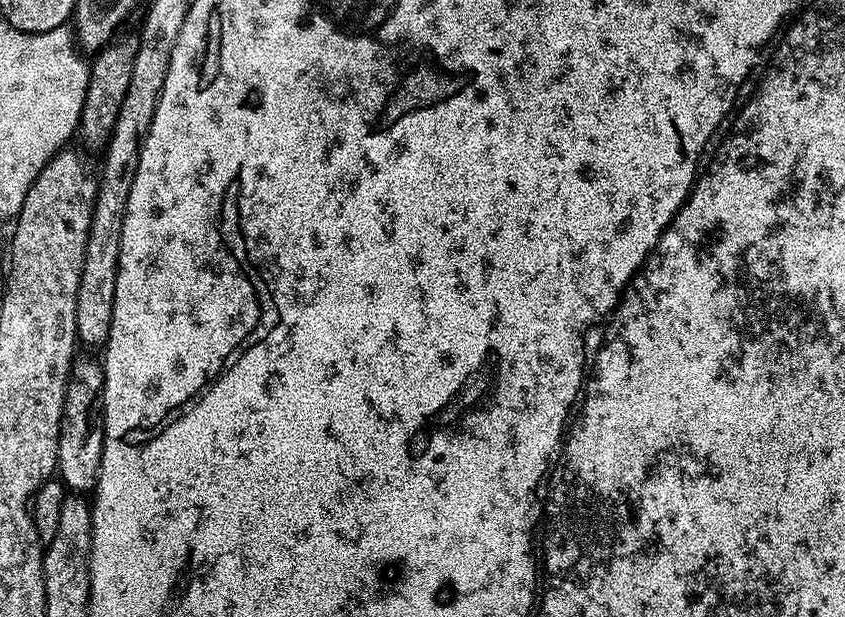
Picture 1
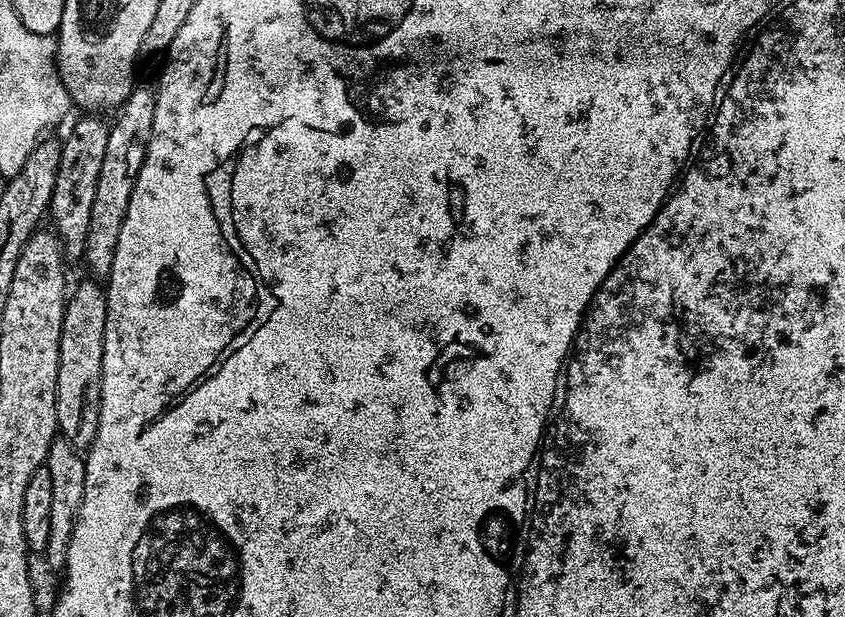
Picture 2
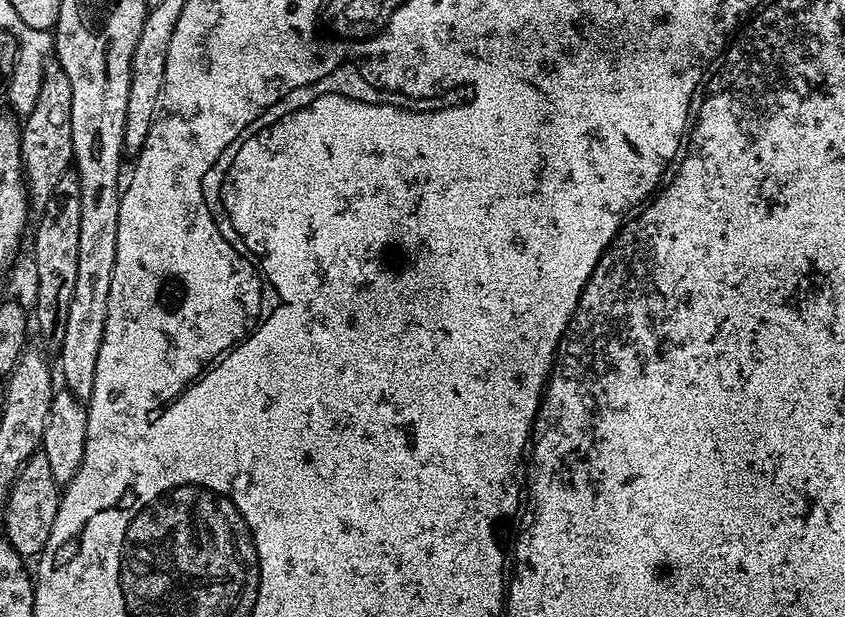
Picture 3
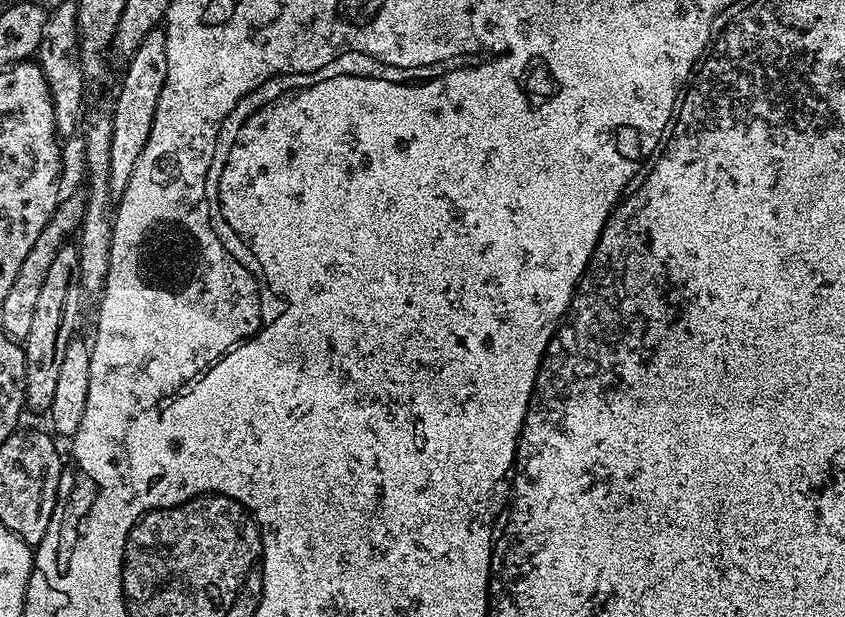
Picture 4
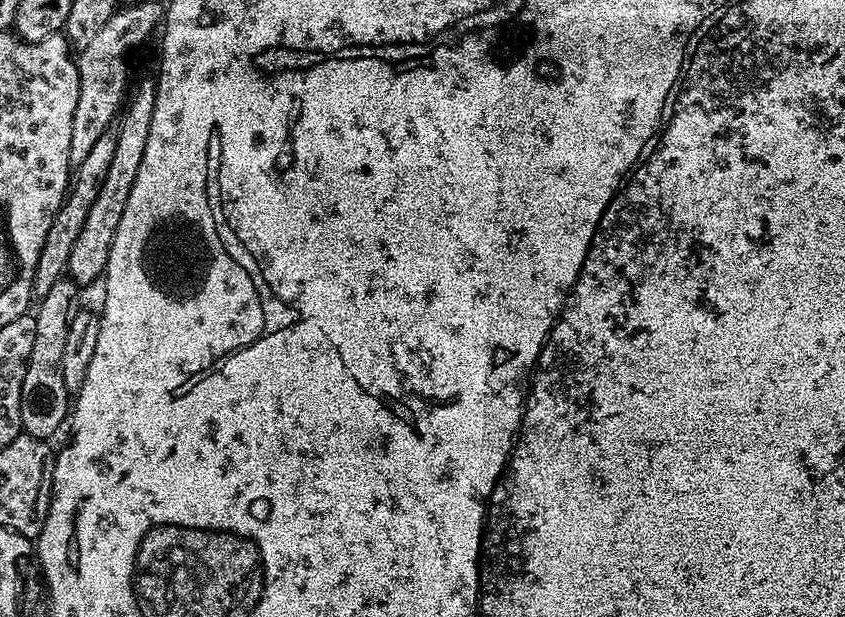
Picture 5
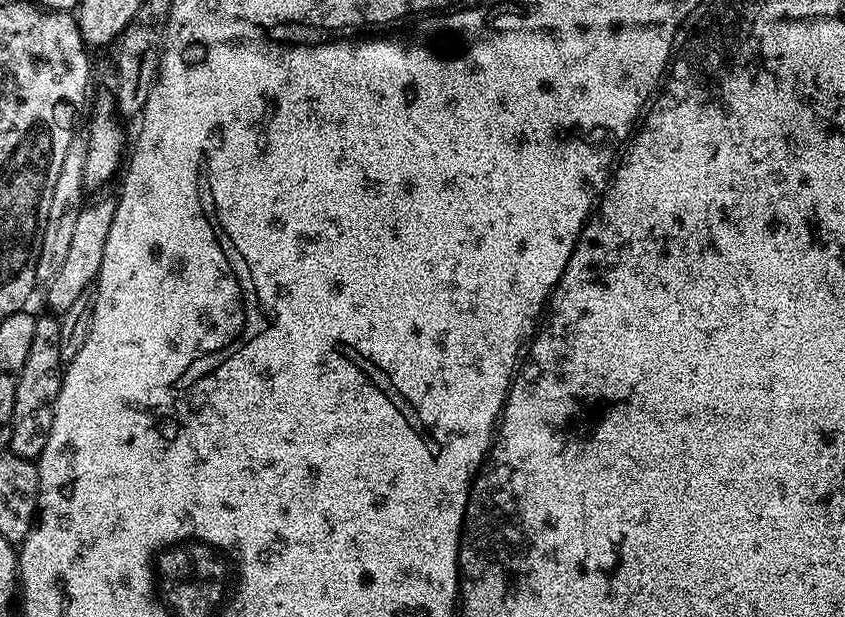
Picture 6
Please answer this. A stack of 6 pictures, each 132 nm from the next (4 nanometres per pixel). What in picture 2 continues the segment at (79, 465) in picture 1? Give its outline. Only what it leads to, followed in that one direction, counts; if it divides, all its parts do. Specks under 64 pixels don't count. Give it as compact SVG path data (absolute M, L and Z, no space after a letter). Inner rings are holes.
M91 279L71 289L64 305L62 334L58 342L58 386L54 398L59 435L77 450L92 447L100 421L100 379L106 334L108 297L105 289ZM89 280L89 281L88 281Z

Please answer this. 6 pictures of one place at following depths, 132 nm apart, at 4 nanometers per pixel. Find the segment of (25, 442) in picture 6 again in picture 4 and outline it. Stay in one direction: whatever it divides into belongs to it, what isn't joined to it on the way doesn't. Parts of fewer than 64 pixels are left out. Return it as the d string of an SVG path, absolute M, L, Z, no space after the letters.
M69 242L54 254L54 262L50 265L50 271L46 274L46 282L42 285L42 291L38 293L38 303L34 306L34 322L30 322L30 334L26 334L23 340L24 365L26 366L26 390L24 391L24 403L27 411L47 413L54 402L54 389L58 382L58 373L62 366L62 357L66 354L66 346L77 335L76 319L80 316L80 267L78 258L80 253L75 243Z

